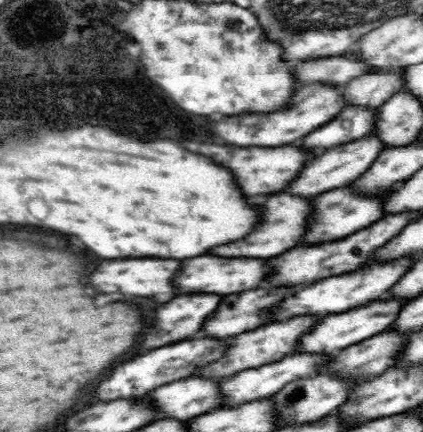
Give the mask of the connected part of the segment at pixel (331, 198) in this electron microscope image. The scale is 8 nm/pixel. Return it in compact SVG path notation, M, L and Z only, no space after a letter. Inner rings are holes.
M335 189L335 191L327 191L317 195L311 205L311 217L309 217L309 225L307 225L307 233L303 237L303 245L315 245L315 243L325 243L325 241L337 241L343 239L371 223L375 223L377 219L383 217L383 205L381 205L383 197L363 197L359 193L353 193L351 189Z

